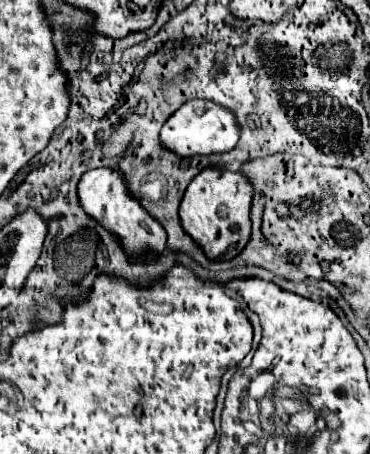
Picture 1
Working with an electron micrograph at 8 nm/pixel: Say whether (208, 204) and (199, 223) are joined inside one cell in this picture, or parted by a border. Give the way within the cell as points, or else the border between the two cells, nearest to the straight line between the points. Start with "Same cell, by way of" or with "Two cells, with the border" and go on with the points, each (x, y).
Same cell, by way of (195, 217)

